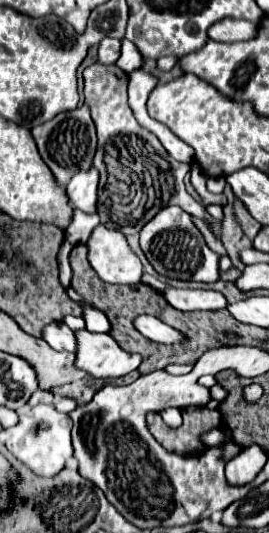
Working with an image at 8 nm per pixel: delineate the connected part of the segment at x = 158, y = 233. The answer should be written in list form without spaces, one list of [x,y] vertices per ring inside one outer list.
[[[166,206],[140,230],[140,248],[154,270],[162,276],[196,282],[218,280],[218,254],[206,246],[200,230],[192,222],[192,216],[178,206]]]

